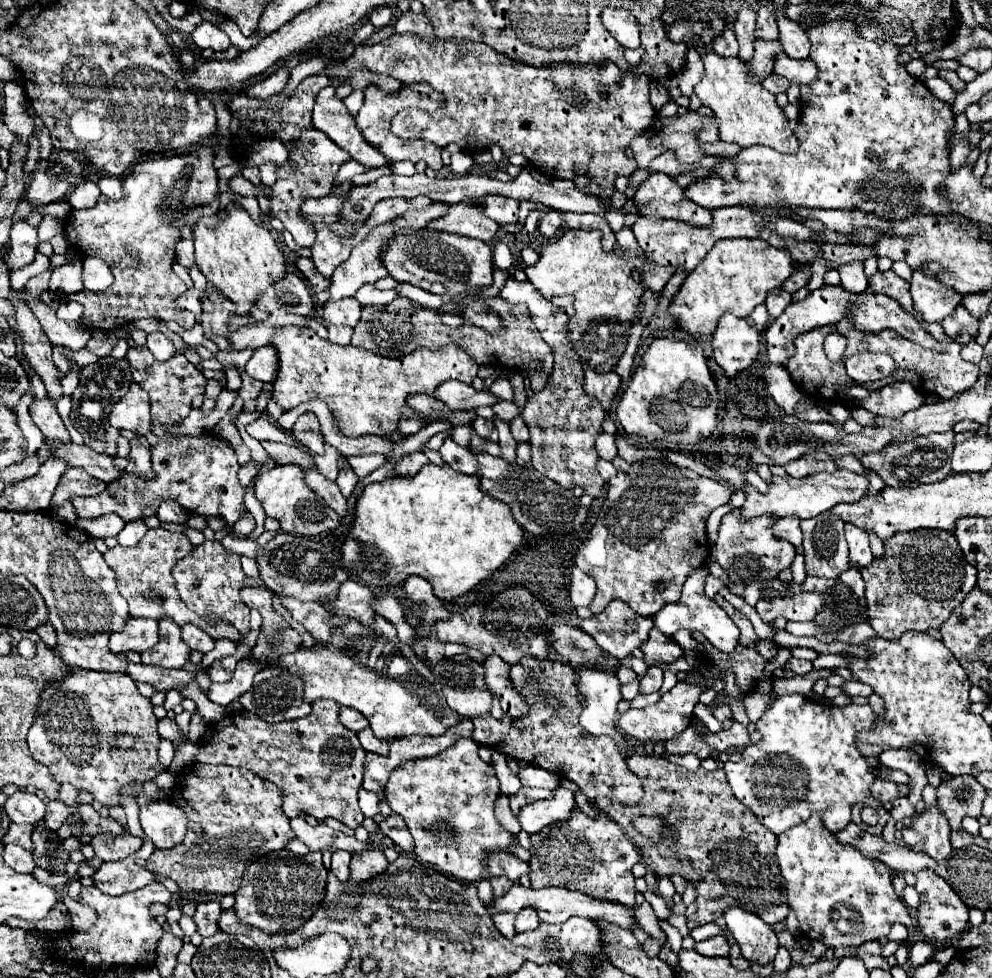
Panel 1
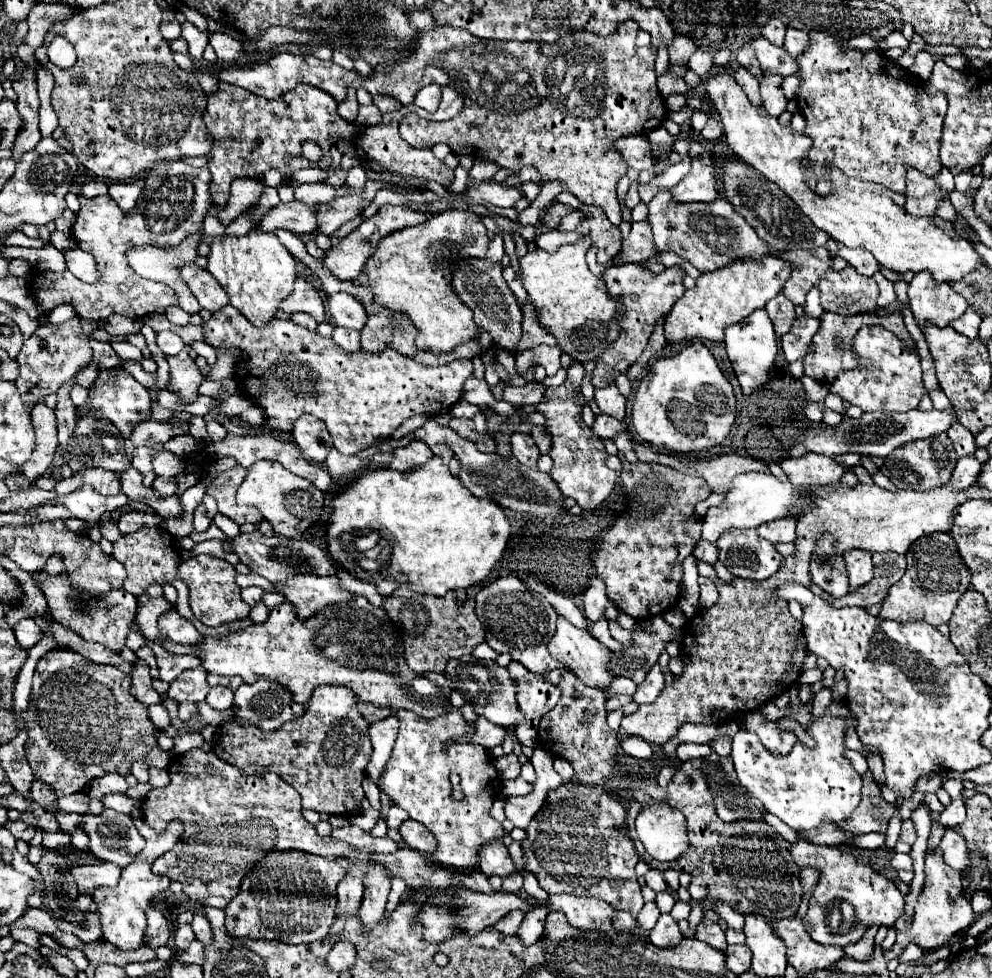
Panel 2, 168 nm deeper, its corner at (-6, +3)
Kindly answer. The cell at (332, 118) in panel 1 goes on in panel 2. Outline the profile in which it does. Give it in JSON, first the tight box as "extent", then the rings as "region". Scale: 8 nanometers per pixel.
{"extent":[338,89,358,121],"region":[[[350,89],[350,91],[348,91],[348,97],[346,97],[346,101],[344,101],[344,103],[340,103],[338,113],[340,113],[340,117],[344,117],[346,121],[354,121],[354,119],[356,119],[356,113],[358,113],[356,89]]]}

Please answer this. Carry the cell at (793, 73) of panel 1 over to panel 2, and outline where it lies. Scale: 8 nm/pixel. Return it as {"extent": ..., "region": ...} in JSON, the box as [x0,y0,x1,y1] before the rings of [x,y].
{"extent":[750,37,796,77],"region":[[[764,37],[752,39],[750,45],[752,45],[752,49],[756,53],[756,59],[758,59],[758,63],[760,63],[762,71],[766,75],[776,73],[776,75],[788,77],[788,75],[796,73],[796,63],[794,63],[794,59],[790,55],[786,55],[784,47],[774,47]]]}

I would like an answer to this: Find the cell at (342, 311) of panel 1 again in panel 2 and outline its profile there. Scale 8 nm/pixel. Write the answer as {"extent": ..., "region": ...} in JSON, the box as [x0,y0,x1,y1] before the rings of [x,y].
{"extent":[328,293,368,331],"region":[[[348,293],[330,295],[328,309],[330,309],[334,325],[340,325],[340,327],[360,331],[364,327],[366,319],[368,319],[362,303],[358,299],[354,299],[352,295],[348,295]]]}

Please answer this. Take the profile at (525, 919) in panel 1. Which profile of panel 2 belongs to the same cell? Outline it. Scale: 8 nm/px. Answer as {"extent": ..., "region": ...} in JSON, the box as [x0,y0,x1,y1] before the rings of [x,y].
{"extent":[518,907,548,947],"region":[[[536,907],[536,909],[526,913],[526,917],[524,917],[524,921],[522,921],[520,929],[518,929],[518,937],[522,939],[524,947],[530,947],[540,939],[542,931],[544,931],[546,915],[548,915],[546,907]]]}

